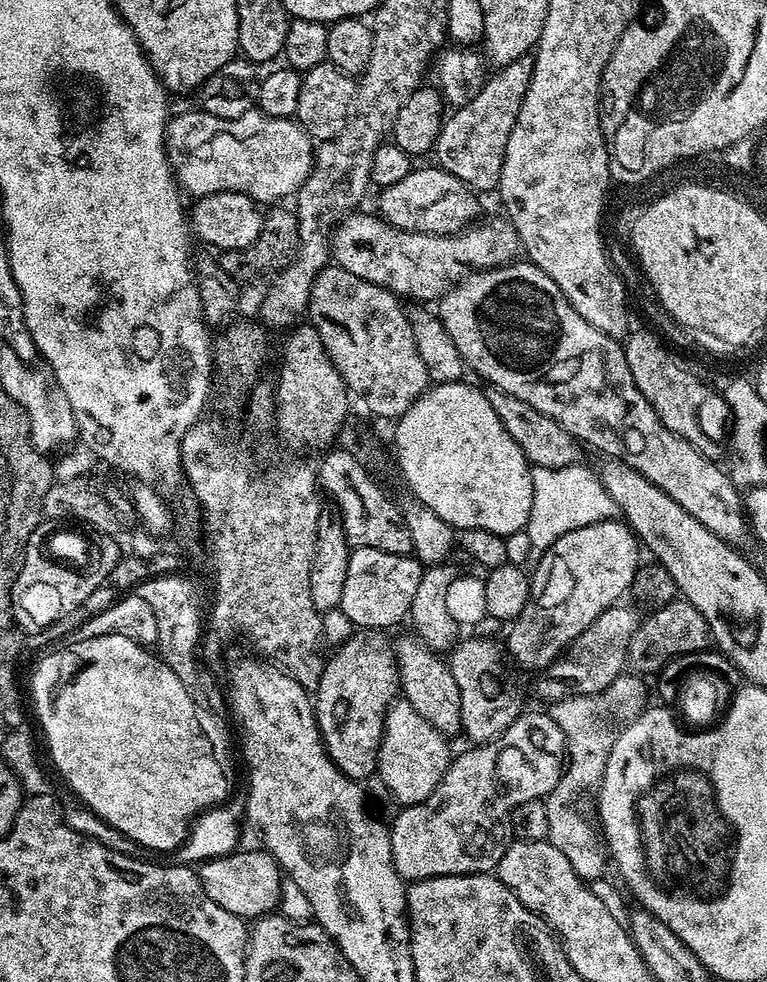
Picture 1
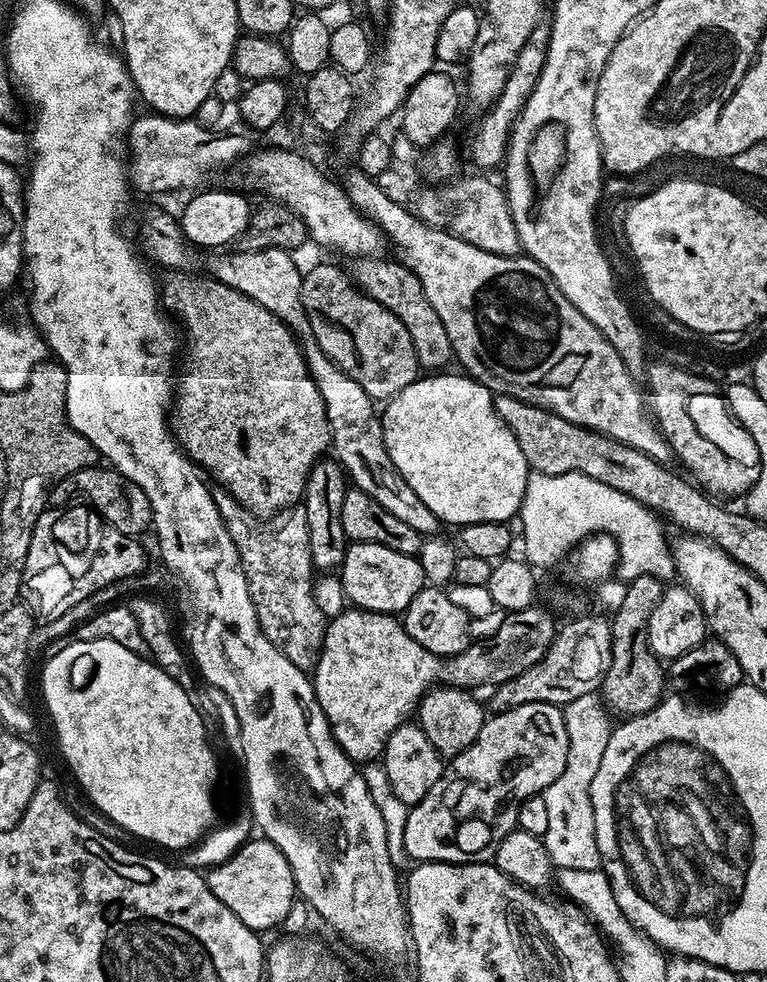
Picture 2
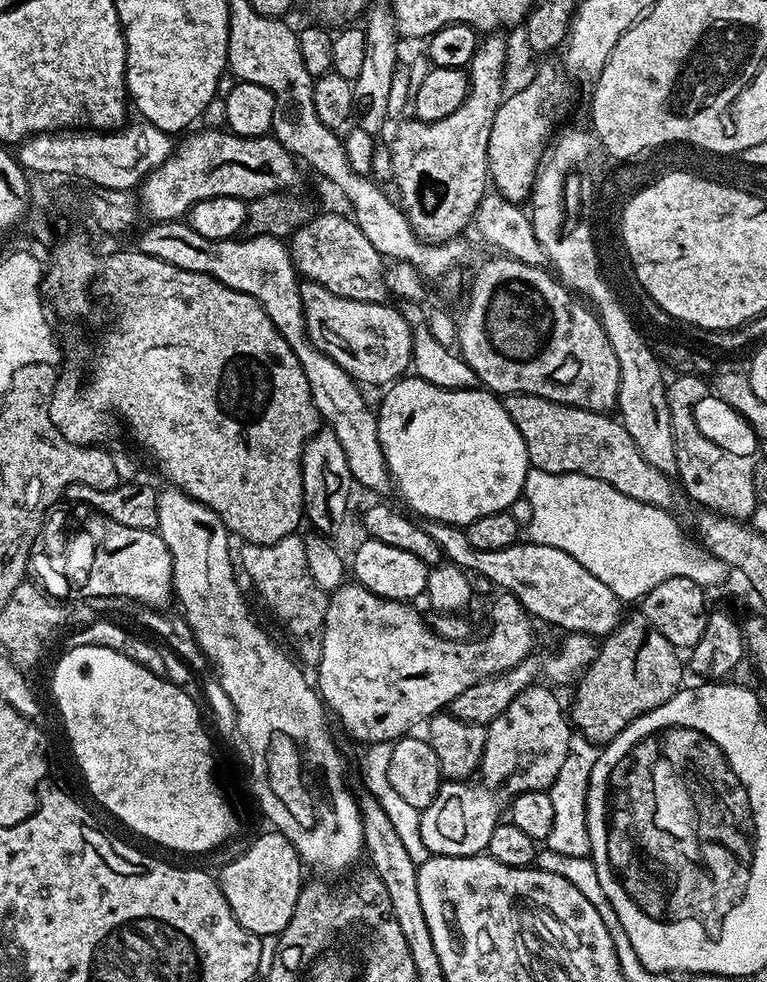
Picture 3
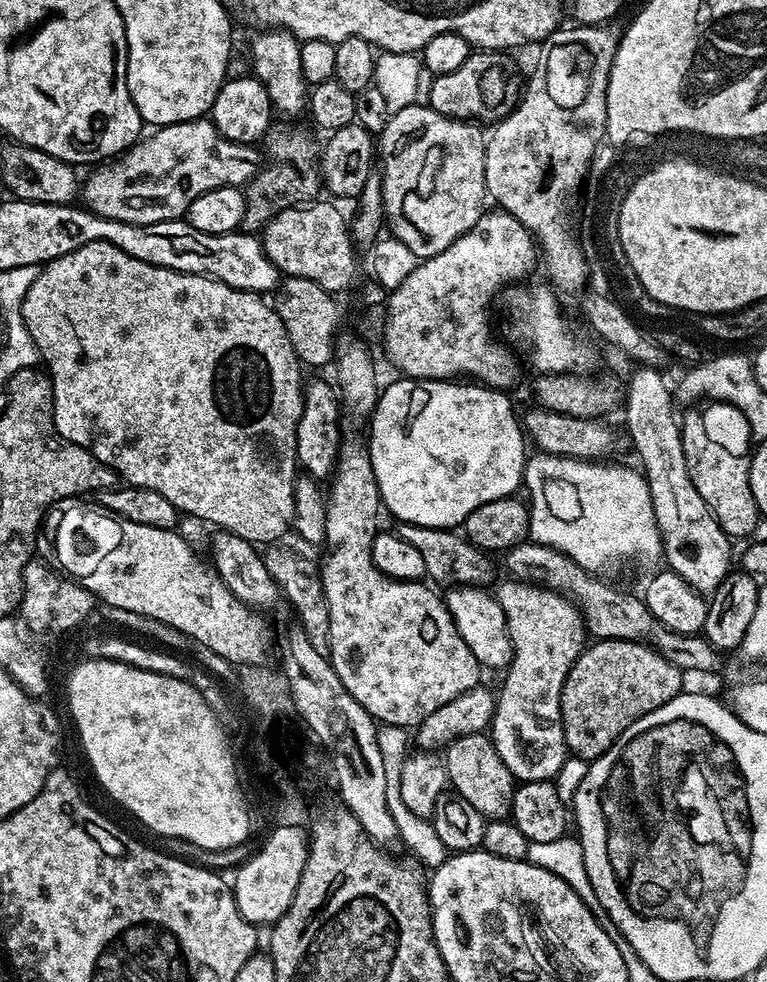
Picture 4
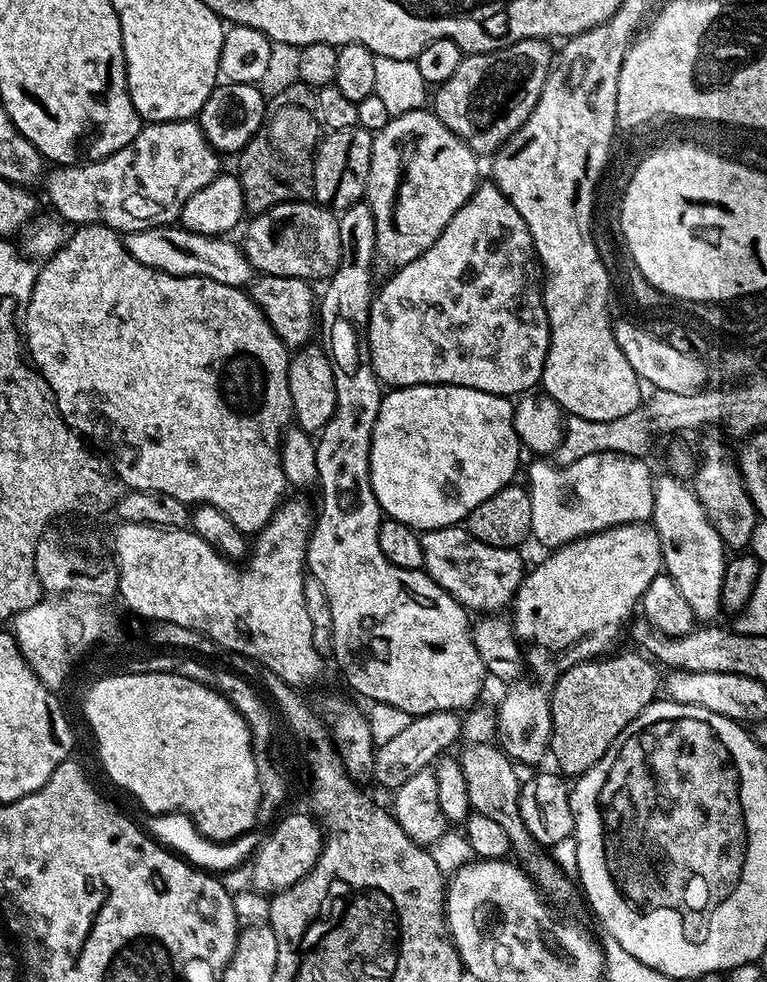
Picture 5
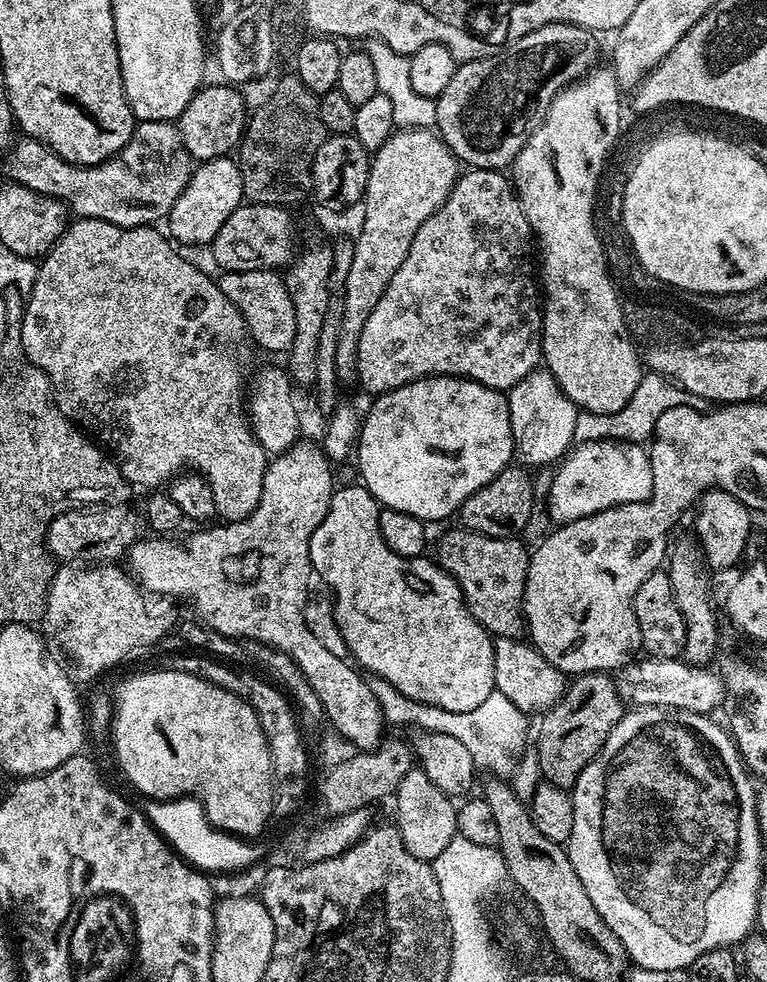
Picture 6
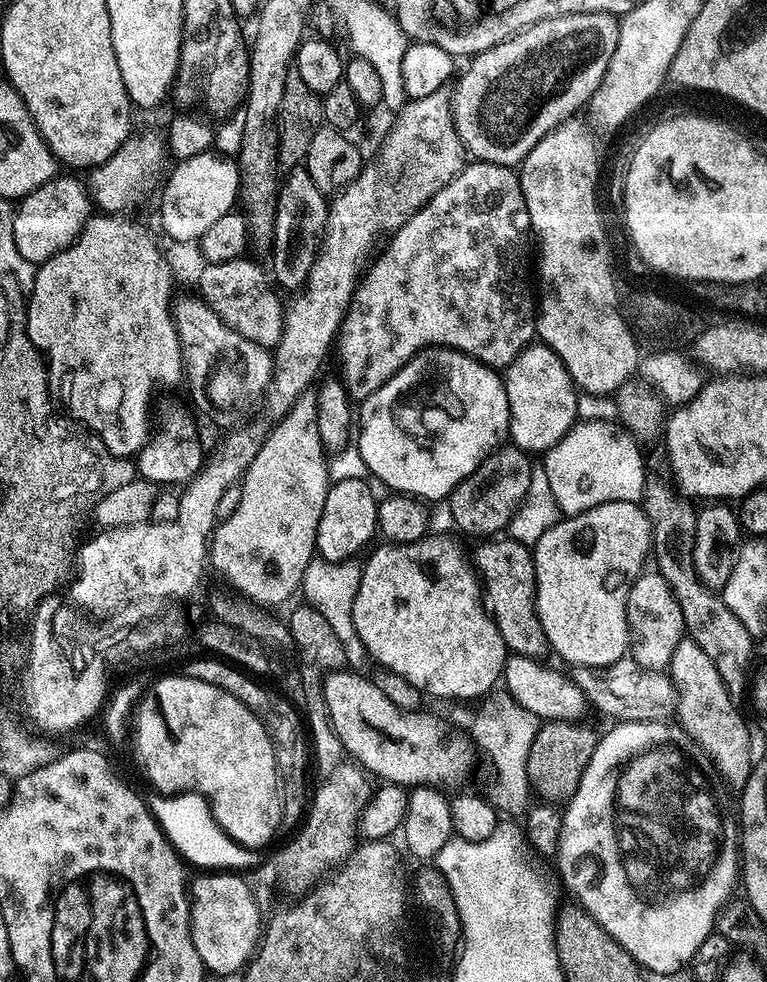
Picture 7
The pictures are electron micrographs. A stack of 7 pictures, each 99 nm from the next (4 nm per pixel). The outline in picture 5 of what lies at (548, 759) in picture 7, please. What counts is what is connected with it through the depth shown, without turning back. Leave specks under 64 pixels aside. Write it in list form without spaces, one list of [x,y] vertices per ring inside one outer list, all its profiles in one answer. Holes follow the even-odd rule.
[[[620,652],[605,655],[603,658],[595,660],[584,660],[580,664],[570,666],[570,670],[566,670],[556,680],[556,685],[552,687],[552,743],[550,745],[551,759],[556,759],[555,767],[559,769],[565,777],[575,778],[581,776],[586,770],[590,770],[590,766],[594,766],[602,758],[602,754],[606,754],[606,750],[610,750],[610,746],[614,742],[614,738],[618,738],[618,734],[622,734],[622,730],[626,730],[626,726],[630,722],[634,722],[634,718],[638,718],[638,714],[642,714],[642,710],[646,710],[648,705],[657,699],[658,693],[662,688],[662,672],[659,667],[647,655],[636,652]]]

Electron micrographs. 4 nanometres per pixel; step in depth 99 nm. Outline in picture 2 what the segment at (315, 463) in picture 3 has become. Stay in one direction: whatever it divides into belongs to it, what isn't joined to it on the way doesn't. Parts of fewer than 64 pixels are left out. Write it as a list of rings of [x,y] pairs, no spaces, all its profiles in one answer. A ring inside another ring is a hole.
[[[321,458],[312,467],[312,473],[308,476],[308,485],[304,488],[302,519],[310,534],[312,567],[324,574],[339,569],[350,543],[348,535],[342,530],[342,502],[349,487],[346,473],[339,463],[332,458]]]

